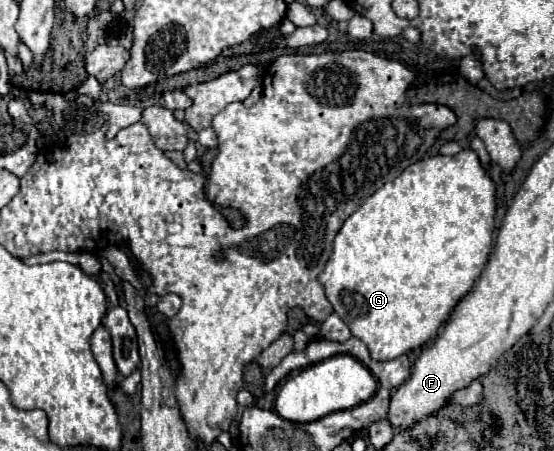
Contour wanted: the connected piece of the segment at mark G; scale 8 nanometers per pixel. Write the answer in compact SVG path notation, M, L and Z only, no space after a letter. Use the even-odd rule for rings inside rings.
M462 149L458 155L454 157L444 157L444 155L436 155L436 157L428 157L422 161L412 163L410 167L406 167L402 171L400 177L396 177L392 183L386 183L384 187L380 187L376 193L372 193L360 207L358 211L354 211L344 225L340 227L340 231L336 233L334 245L332 245L332 255L326 261L322 273L318 275L320 285L326 291L326 297L332 301L334 311L338 313L338 317L342 317L342 321L346 321L348 329L352 331L354 337L358 337L360 341L366 343L370 357L376 361L390 361L396 359L412 349L422 347L426 341L430 341L432 337L436 337L438 327L448 319L450 311L454 309L454 305L470 291L474 279L480 275L480 271L484 269L490 249L492 249L492 235L494 235L494 213L496 213L496 199L494 199L494 183L488 177L488 173L484 171L484 167L480 165L478 155L472 149Z

